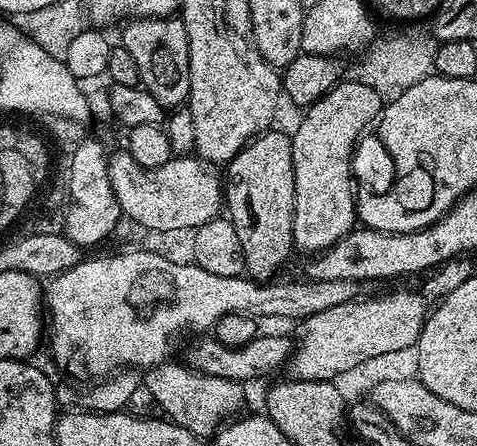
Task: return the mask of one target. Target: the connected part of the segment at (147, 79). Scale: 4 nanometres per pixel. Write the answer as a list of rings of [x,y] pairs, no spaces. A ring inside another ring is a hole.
[[[132,17],[123,27],[119,42],[138,64],[140,86],[165,109],[181,106],[190,89],[190,49],[184,20],[179,17]]]

